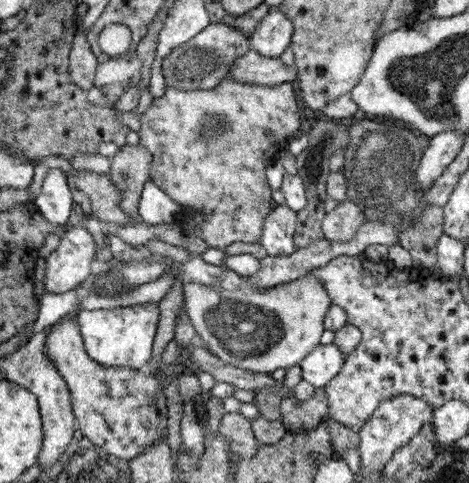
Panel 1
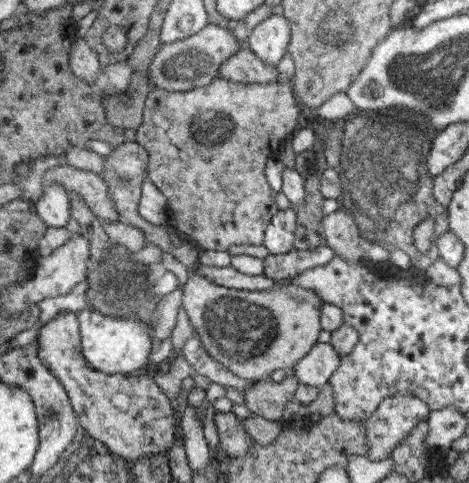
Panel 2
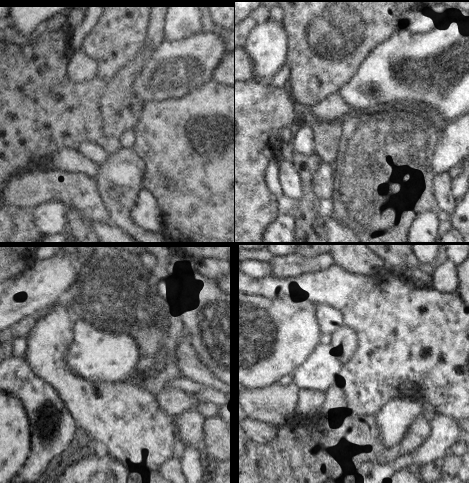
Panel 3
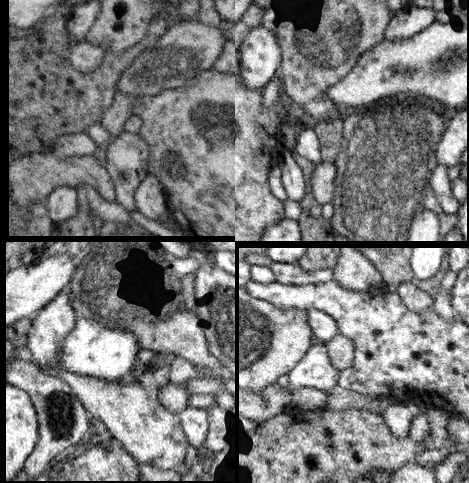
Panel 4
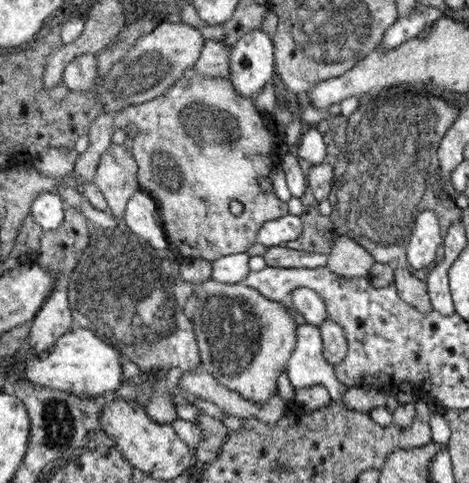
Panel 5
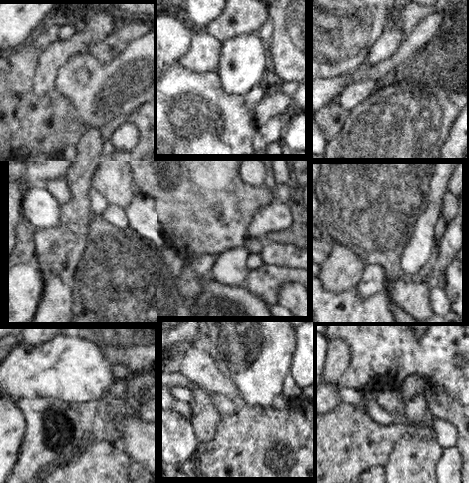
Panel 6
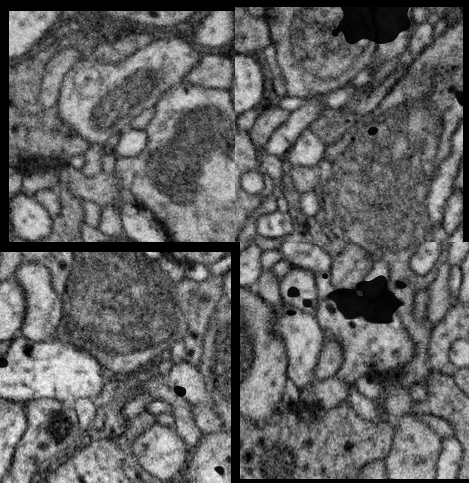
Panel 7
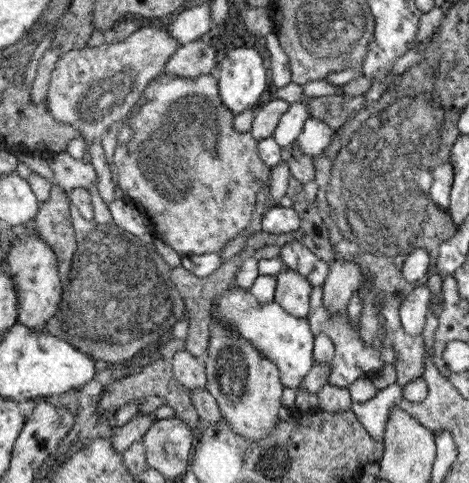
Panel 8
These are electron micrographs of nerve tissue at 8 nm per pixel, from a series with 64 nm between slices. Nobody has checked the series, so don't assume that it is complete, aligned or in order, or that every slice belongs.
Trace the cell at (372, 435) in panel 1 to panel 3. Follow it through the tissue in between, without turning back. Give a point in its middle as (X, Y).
(392, 423)

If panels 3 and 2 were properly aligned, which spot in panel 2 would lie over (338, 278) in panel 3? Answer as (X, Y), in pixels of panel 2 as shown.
(334, 275)

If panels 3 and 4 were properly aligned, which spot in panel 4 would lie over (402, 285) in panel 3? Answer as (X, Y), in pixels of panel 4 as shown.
(401, 298)

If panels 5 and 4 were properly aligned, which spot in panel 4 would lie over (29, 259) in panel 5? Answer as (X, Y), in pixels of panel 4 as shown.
(28, 257)

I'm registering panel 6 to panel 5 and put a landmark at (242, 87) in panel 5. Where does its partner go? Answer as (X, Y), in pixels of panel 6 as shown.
(238, 80)

